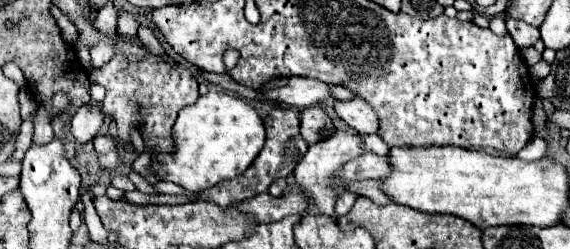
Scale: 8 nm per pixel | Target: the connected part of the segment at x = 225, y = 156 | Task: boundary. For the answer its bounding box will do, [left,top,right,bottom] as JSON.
[150,91,266,193]

